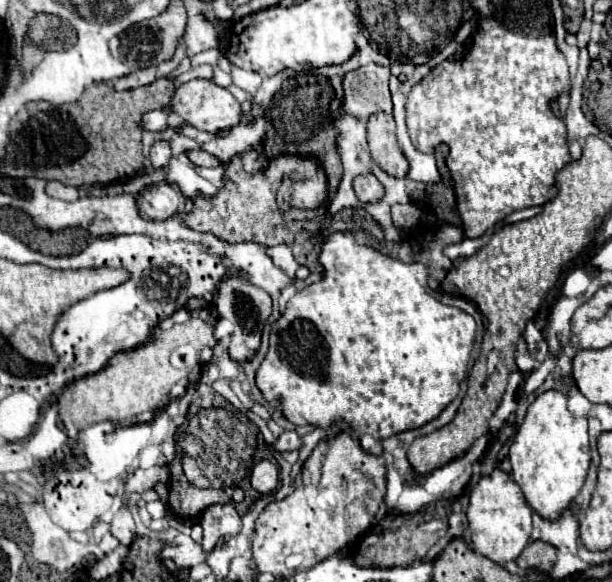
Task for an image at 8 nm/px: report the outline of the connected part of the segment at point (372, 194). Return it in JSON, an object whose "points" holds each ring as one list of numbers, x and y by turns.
{"points":[[361,175,355,179,355,193,361,201,377,201,383,195,383,187,373,175]]}

